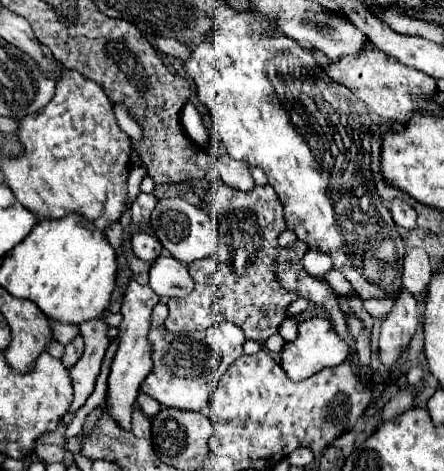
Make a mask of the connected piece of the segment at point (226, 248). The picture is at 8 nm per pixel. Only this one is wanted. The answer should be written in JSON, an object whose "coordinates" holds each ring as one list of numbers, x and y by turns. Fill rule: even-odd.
{"coordinates":[[222,184,218,186,214,210,210,212,210,216,218,226,216,250,220,250,220,254,188,264,190,276,194,280,194,290,184,298,172,298,168,302,170,316,166,320,166,330,206,330,212,324,226,320,240,326,248,340,264,344,268,336,276,334,278,326,286,318,286,306,298,298,276,282,272,260,300,262,308,246,304,246,304,242,300,240,288,248,282,248,278,244,276,238,286,228,286,224,282,204,270,186,256,186,250,192,240,192]]}

